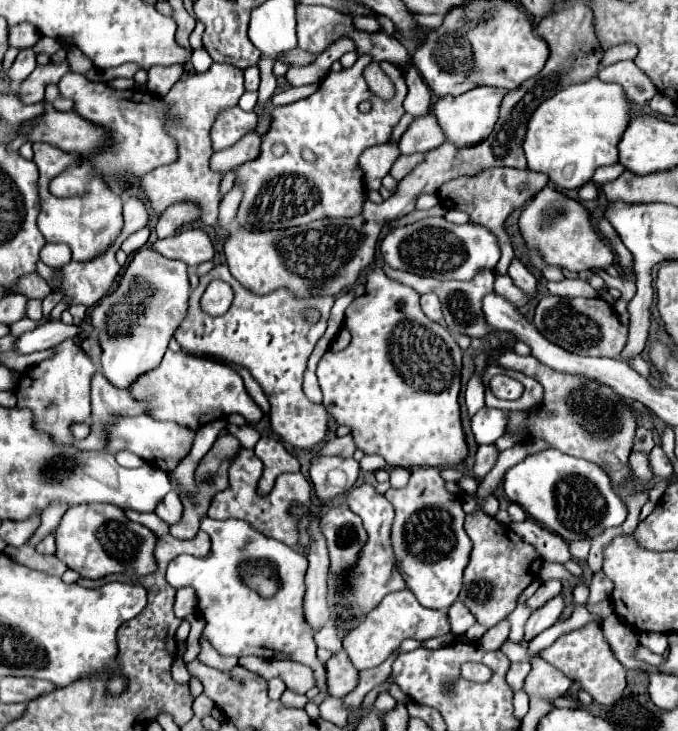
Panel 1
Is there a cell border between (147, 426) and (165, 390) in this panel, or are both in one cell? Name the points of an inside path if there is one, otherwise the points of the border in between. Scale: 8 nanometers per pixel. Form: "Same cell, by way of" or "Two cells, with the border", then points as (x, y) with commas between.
Two cells, with the border (150, 414), (150, 416), (153, 417), (153, 419), (158, 419), (159, 421), (164, 422), (175, 422), (176, 424), (187, 426), (189, 429), (196, 430)

